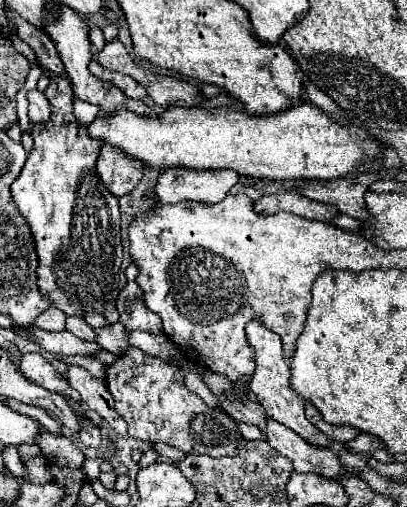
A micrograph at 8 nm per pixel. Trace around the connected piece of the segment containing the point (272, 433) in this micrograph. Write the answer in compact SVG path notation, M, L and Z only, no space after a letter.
M275 419L267 421L265 427L267 443L281 455L285 455L297 473L317 473L329 479L337 479L339 475L347 473L347 469L341 467L337 455L329 449L319 449L315 445L307 445L303 437L287 429L285 425L277 423Z

